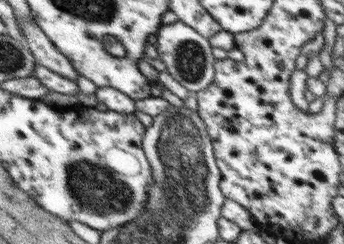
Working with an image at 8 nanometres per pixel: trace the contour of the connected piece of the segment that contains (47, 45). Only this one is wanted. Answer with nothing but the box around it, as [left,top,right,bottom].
[19,19,79,81]

